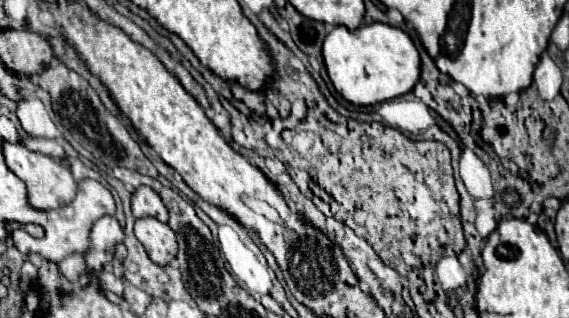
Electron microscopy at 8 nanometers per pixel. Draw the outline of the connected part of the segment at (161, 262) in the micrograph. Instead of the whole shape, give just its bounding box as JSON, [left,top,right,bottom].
[135,218,177,266]

